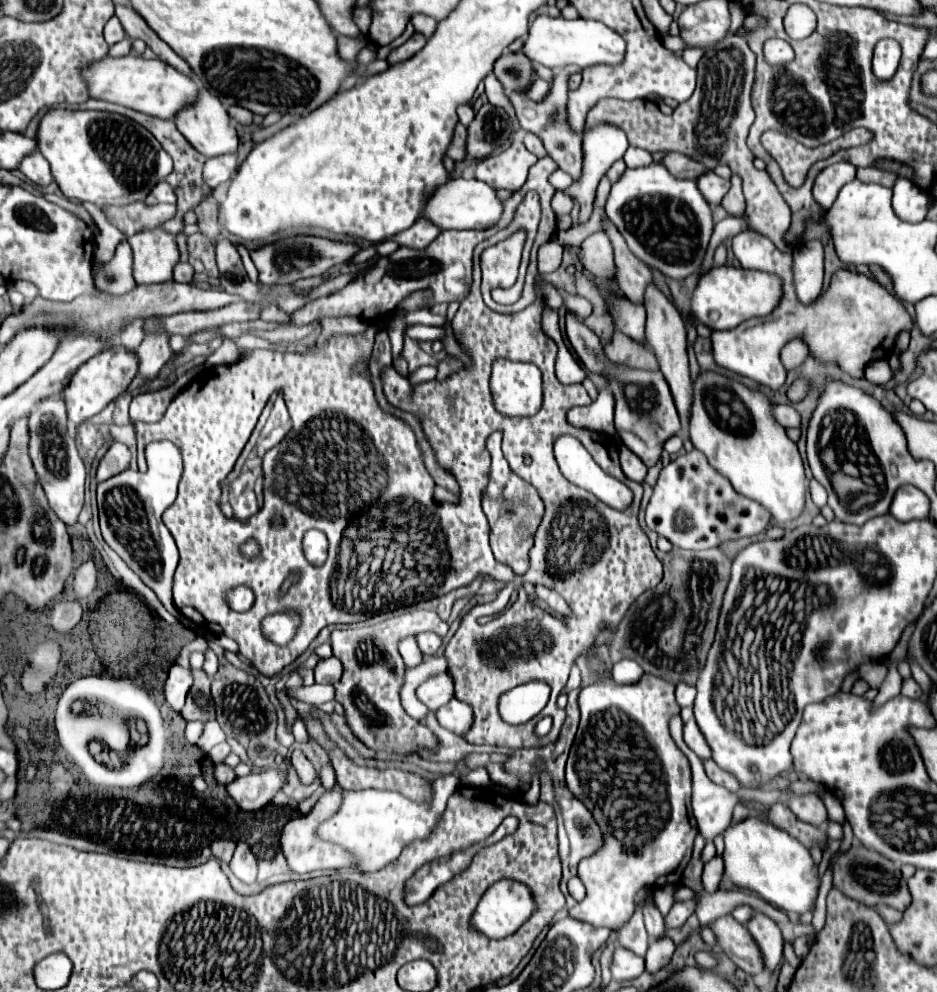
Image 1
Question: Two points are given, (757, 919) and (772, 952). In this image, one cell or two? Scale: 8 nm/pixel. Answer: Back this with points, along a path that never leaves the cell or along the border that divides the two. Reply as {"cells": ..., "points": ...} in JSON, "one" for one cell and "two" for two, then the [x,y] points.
{"cells":"one","points":[[772,934]]}

